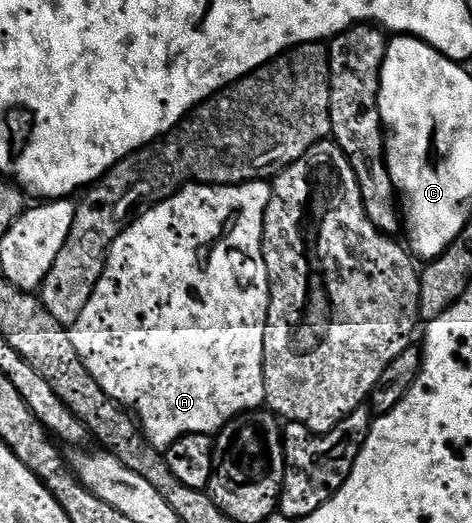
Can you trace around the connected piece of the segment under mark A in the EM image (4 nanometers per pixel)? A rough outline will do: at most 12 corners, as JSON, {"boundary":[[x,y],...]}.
{"boundary":[[269,183],[189,184],[69,329],[165,450],[261,409]]}

